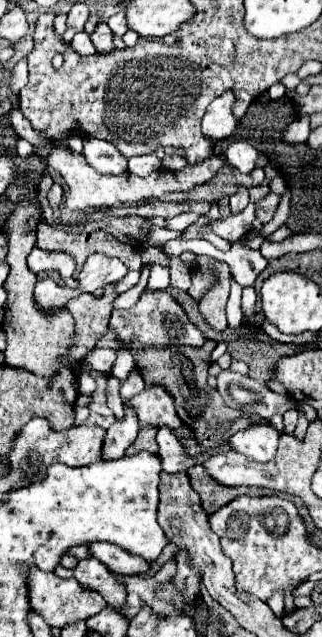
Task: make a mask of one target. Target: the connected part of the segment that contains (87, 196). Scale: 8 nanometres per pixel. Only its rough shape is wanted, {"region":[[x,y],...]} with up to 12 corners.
{"region":[[54,147],[46,157],[70,193],[90,213],[136,205],[208,183],[224,155],[148,177],[102,175],[84,155]]}

